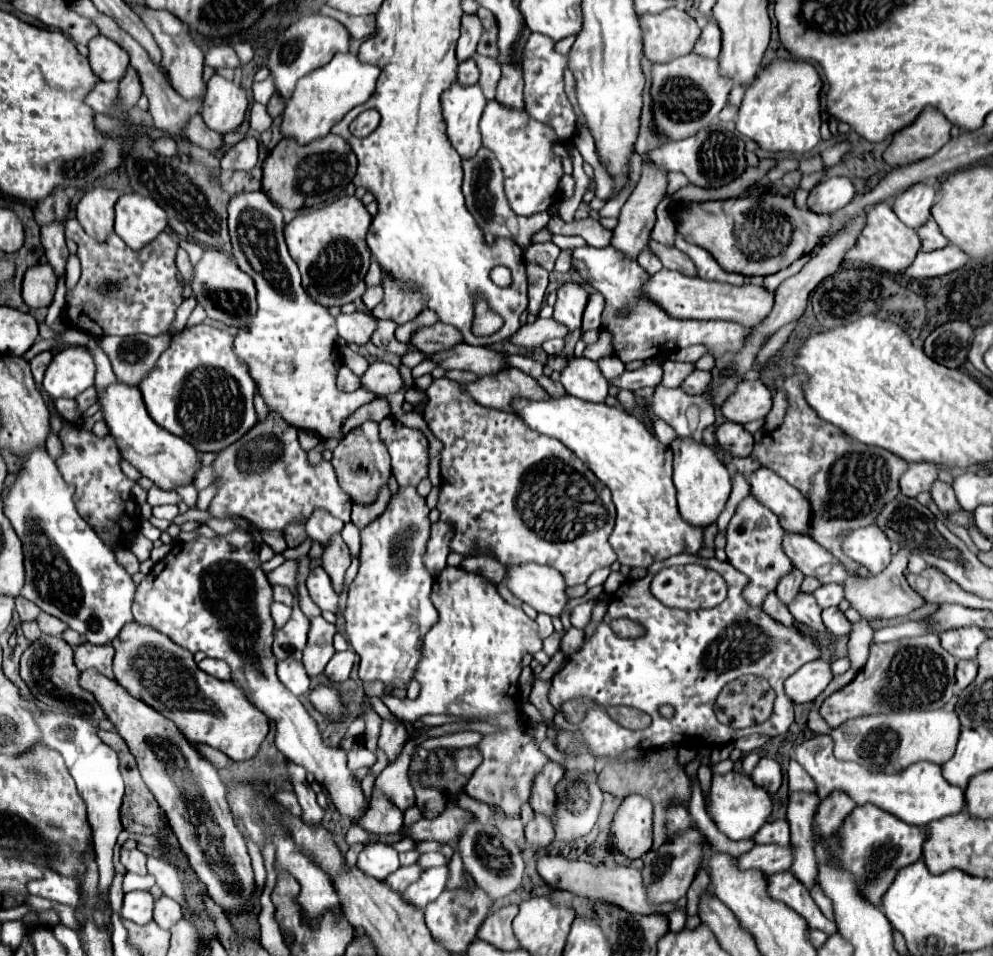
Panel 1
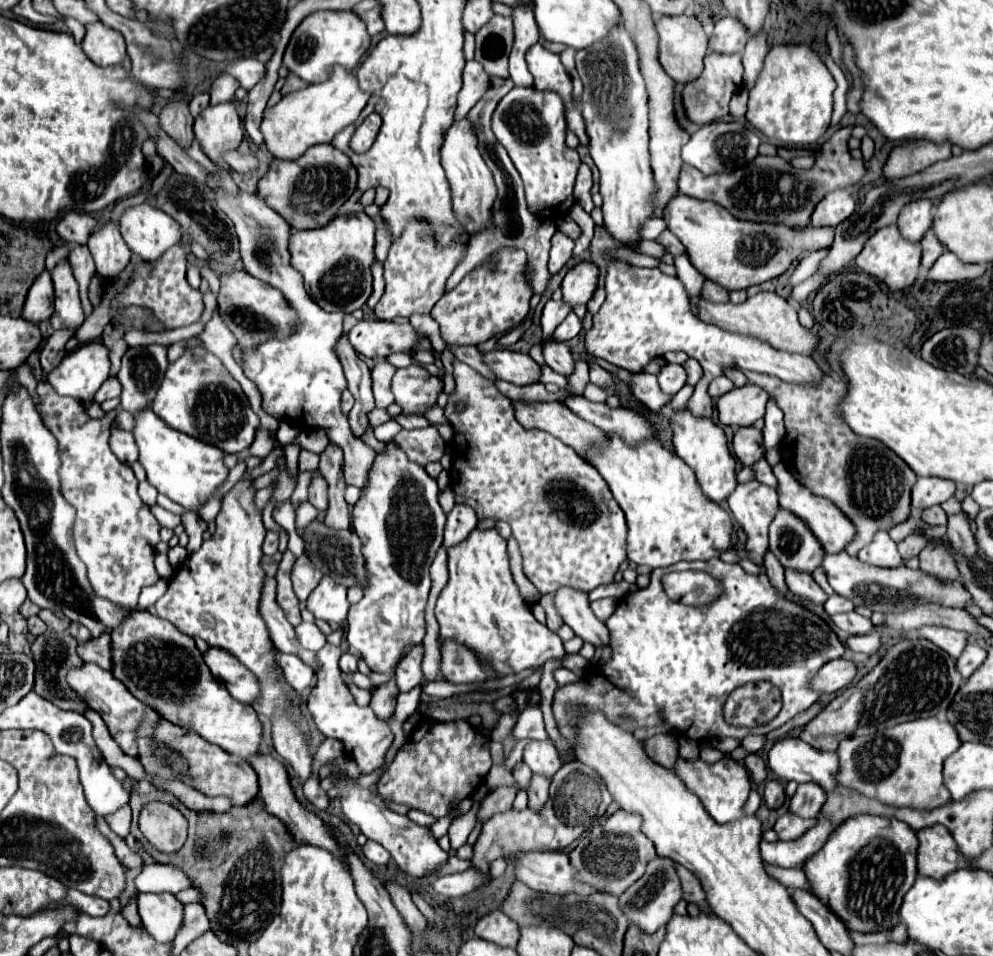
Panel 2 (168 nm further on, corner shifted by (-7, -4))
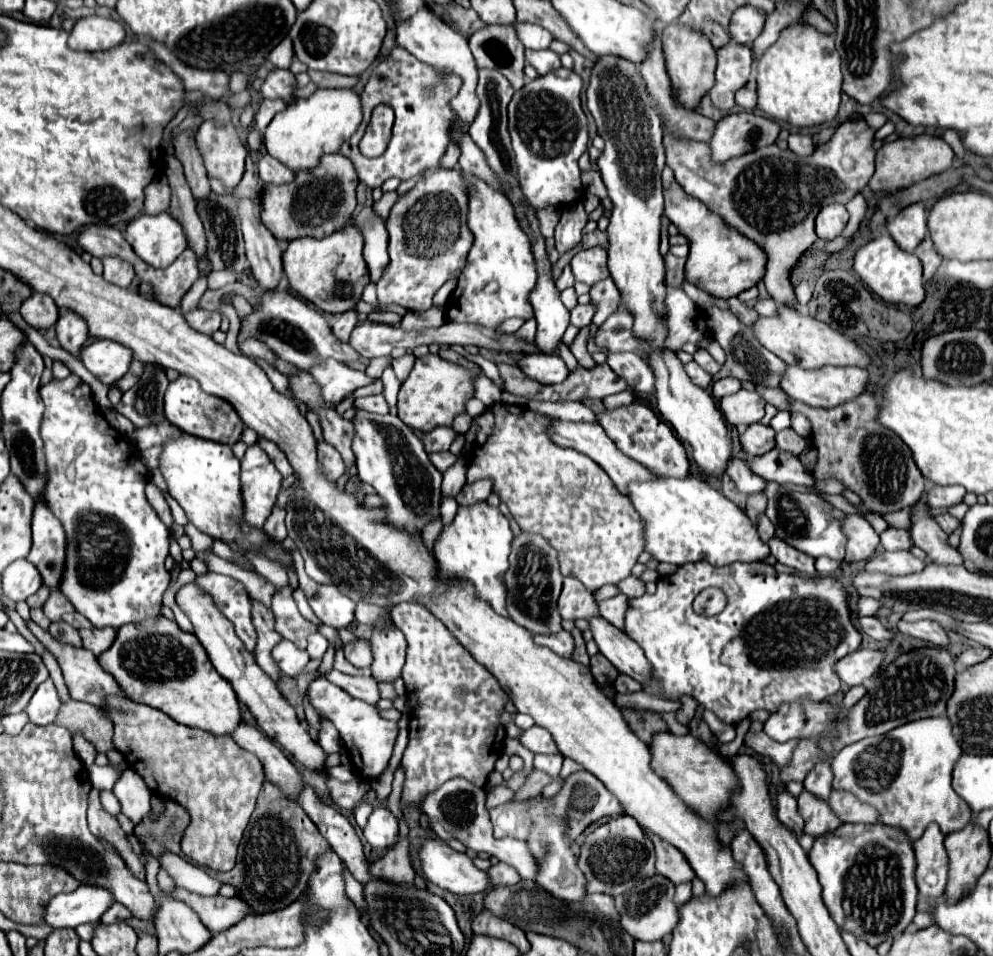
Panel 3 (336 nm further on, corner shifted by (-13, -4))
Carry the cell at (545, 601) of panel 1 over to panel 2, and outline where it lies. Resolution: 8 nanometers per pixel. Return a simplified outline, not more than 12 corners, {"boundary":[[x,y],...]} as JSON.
{"boundary":[[563,585],[553,605],[577,637],[609,645],[609,629],[593,617],[585,591]]}

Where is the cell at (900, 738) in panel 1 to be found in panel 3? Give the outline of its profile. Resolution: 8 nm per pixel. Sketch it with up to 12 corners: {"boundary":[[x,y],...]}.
{"boundary":[[947,717],[843,747],[833,789],[911,841],[973,819]]}

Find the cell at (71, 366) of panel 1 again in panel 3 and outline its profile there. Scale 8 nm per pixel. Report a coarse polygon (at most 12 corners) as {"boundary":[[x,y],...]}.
{"boundary":[[109,339],[83,349],[83,365],[103,383],[121,379],[133,351]]}

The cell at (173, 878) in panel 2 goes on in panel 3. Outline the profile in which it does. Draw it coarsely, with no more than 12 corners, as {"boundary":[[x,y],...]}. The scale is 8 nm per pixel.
{"boundary":[[171,851],[159,861],[191,893],[211,897],[223,885]]}

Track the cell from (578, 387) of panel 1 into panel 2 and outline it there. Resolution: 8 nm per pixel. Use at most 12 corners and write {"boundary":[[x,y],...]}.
{"boundary":[[543,343],[545,363],[557,373],[571,377],[575,357],[565,343]]}

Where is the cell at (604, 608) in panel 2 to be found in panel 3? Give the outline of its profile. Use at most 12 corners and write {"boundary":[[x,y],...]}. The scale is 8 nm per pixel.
{"boundary":[[625,595],[601,601],[599,611],[611,625],[623,631]]}

